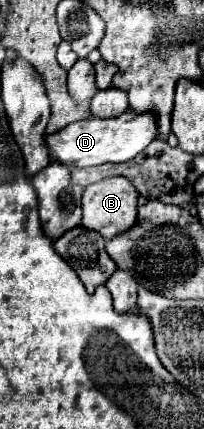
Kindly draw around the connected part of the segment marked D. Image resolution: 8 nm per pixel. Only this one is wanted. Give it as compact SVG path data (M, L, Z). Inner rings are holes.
M132 110L124 112L116 118L84 118L78 122L70 122L62 130L46 136L46 148L54 162L60 162L68 168L86 168L100 166L106 162L126 162L132 160L138 152L142 152L156 138L156 118L152 112L136 114Z

